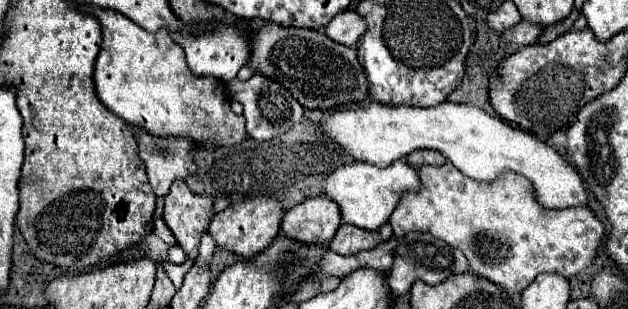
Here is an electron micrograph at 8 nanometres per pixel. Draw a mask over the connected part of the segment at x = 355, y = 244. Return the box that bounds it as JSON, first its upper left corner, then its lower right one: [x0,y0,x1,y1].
[329,224,393,256]

